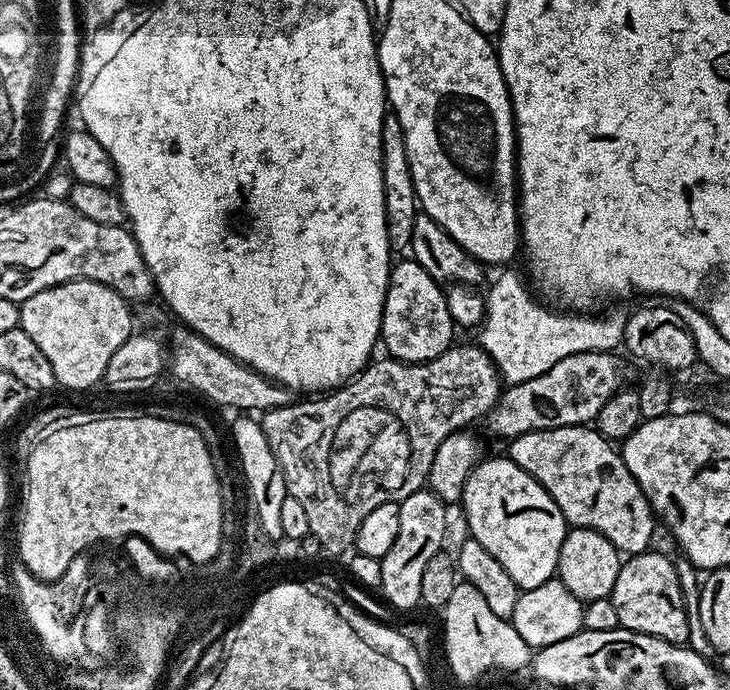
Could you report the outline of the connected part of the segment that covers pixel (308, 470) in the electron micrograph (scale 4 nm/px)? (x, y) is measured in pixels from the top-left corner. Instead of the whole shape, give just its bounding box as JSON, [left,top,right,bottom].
[259,344,502,556]

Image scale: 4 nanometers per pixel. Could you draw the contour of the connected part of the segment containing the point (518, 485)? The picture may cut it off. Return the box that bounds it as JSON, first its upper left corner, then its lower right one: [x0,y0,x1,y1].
[463,455,569,588]

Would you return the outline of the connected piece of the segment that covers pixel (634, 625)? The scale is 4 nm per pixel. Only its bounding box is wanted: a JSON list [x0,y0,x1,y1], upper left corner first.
[611,550,688,645]

